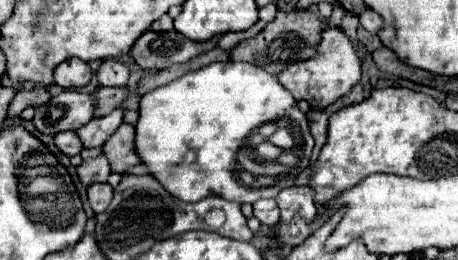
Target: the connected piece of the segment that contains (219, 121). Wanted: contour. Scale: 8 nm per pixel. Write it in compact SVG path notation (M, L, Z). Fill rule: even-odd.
M214 62L200 70L188 72L182 78L144 94L140 98L138 114L140 116L136 122L134 148L138 148L140 160L150 168L150 174L160 184L164 184L164 188L172 196L178 196L178 200L184 200L184 202L198 202L212 194L238 202L238 204L244 204L244 202L254 204L260 198L276 198L276 194L282 188L250 190L234 180L232 168L236 164L236 150L242 146L242 140L250 134L248 126L262 126L266 122L288 118L300 128L306 154L312 148L312 136L310 136L310 128L306 124L306 116L298 110L292 94L286 92L286 88L282 88L278 84L276 76L272 76L266 70L262 70L254 64L248 64L248 62Z

